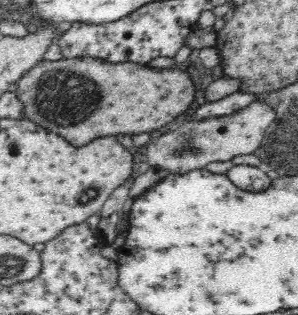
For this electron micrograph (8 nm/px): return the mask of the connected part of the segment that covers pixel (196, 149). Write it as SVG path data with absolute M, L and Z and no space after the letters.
M259 99L255 102L229 115L187 121L179 129L153 139L147 145L147 163L155 169L185 174L203 169L207 163L213 161L232 161L233 157L253 154L263 145L269 126L276 119L273 106Z

